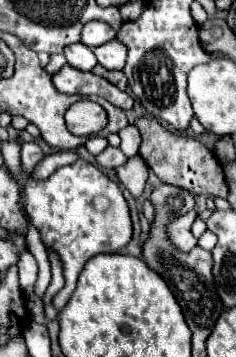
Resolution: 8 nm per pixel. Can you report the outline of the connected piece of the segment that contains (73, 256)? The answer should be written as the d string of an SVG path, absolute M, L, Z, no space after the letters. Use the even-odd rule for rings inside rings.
M77 159L73 165L59 167L49 179L27 179L19 191L19 207L29 223L39 231L47 249L55 251L63 263L65 287L53 297L57 313L63 311L71 293L77 287L77 277L85 261L97 253L115 253L131 241L129 205L119 185L109 179L97 165Z

